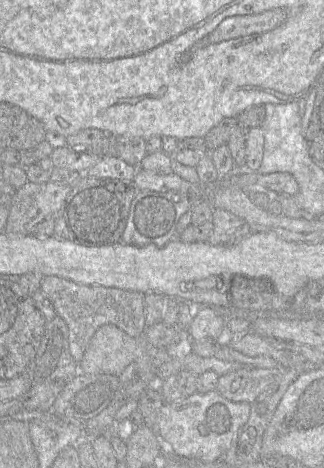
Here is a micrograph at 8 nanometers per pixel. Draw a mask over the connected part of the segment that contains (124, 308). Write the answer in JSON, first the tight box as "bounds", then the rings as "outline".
{"bounds":[39,276,147,363],"outline":[[[44,276],[39,290],[48,297],[56,315],[66,323],[70,354],[76,363],[81,361],[89,341],[101,326],[115,325],[131,337],[141,337],[147,327],[144,294],[140,292],[83,285],[57,276]]]}

